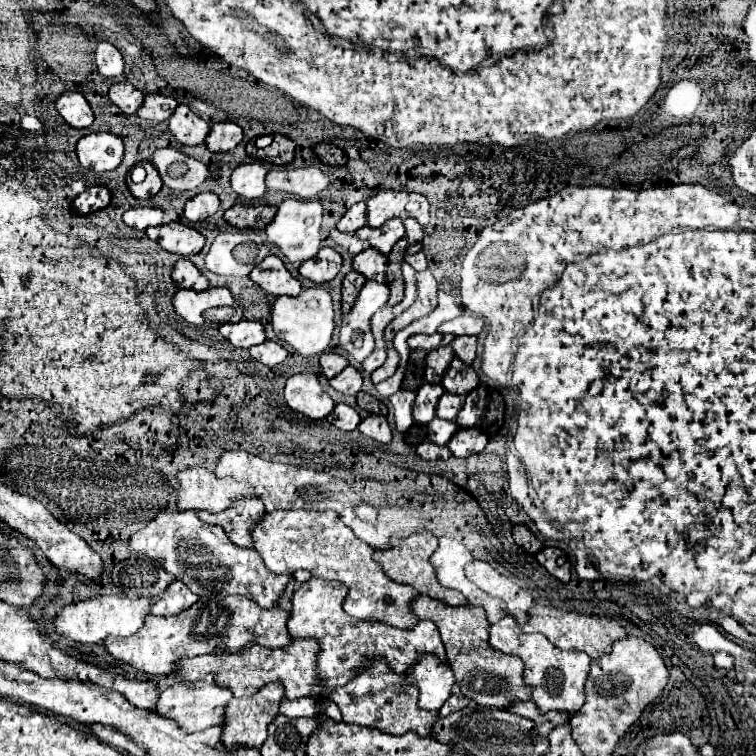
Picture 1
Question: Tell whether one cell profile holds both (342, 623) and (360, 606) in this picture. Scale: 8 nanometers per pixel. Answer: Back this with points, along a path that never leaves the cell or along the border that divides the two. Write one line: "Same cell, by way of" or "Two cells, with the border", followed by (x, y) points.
Two cells, with the border (330, 581), (339, 581), (346, 584), (346, 587), (349, 587), (349, 593), (343, 604), (347, 614), (358, 619), (380, 620), (394, 627)

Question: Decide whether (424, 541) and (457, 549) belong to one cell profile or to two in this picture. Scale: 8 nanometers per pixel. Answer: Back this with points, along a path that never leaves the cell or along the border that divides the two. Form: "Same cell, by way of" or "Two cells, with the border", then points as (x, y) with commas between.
Two cells, with the border (438, 537), (438, 548), (433, 552), (430, 559), (437, 578), (443, 586), (458, 590), (461, 594), (464, 594), (468, 603)

